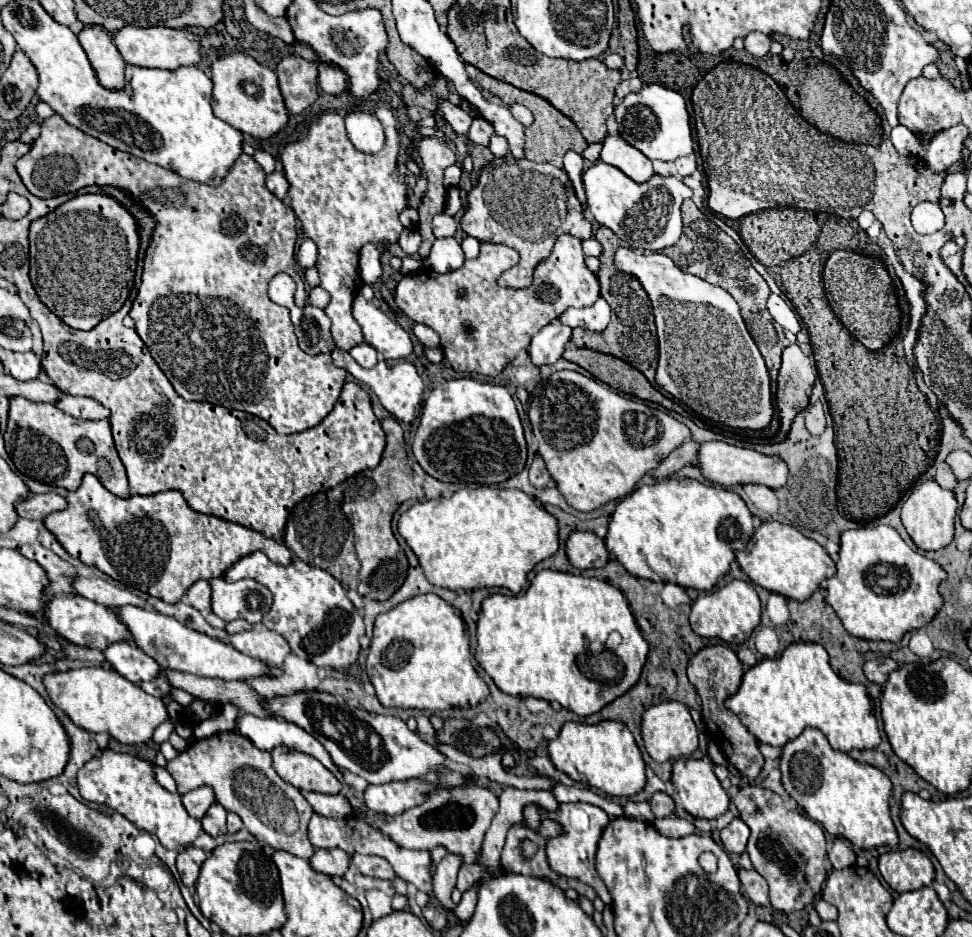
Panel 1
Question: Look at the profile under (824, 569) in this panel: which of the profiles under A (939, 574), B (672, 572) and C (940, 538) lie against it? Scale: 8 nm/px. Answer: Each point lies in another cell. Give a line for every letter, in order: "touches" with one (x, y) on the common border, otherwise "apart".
A: touches (836, 571)
B: touches (746, 545)
C: apart

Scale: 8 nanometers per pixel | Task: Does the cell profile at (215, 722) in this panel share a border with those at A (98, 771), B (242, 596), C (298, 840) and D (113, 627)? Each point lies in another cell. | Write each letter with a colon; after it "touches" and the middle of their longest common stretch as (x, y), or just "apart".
A: apart
B: apart
C: touches (215, 733)
D: apart

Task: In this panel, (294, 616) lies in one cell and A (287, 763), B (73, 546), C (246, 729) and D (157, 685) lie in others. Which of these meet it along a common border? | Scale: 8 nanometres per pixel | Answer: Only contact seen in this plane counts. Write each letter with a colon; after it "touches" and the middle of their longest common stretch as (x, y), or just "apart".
A: apart
B: touches (262, 553)
C: apart
D: apart

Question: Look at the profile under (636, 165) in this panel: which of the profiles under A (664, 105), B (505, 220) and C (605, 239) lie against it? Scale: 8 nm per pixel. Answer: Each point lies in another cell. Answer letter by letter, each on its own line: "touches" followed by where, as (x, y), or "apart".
A: touches (635, 147)
B: apart
C: apart

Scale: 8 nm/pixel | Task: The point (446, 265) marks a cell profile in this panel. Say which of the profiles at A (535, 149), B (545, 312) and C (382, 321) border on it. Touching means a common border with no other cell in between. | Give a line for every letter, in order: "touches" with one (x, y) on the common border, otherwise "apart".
A: apart
B: touches (445, 273)
C: apart

